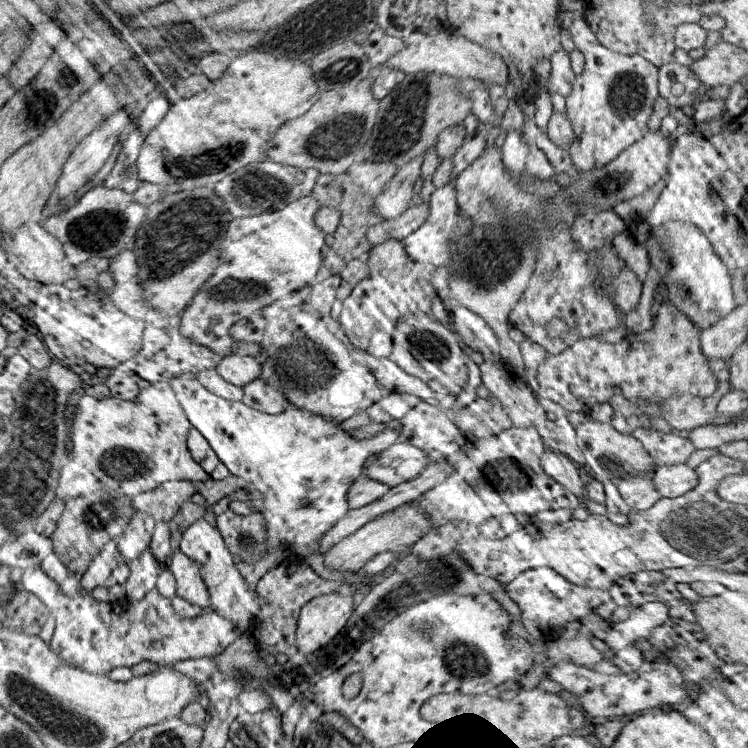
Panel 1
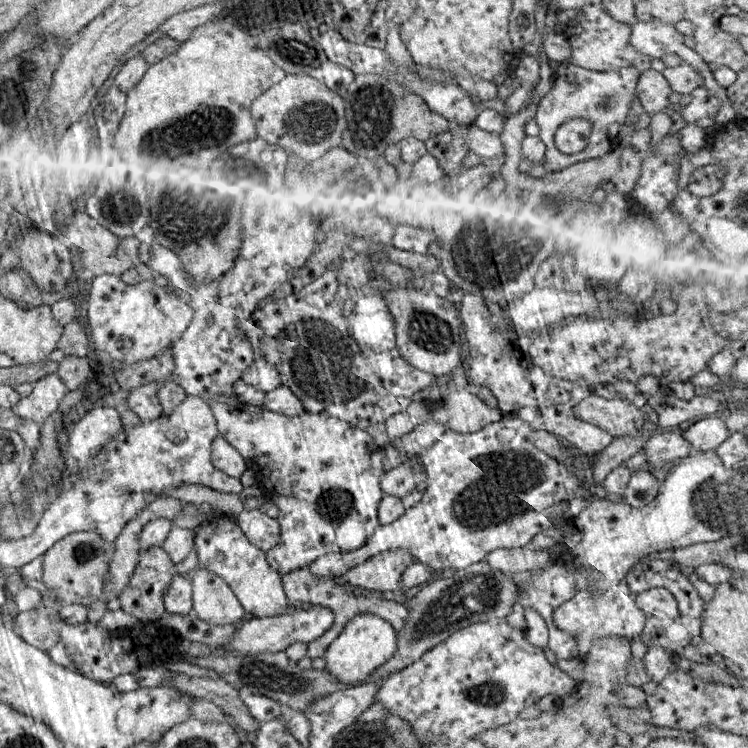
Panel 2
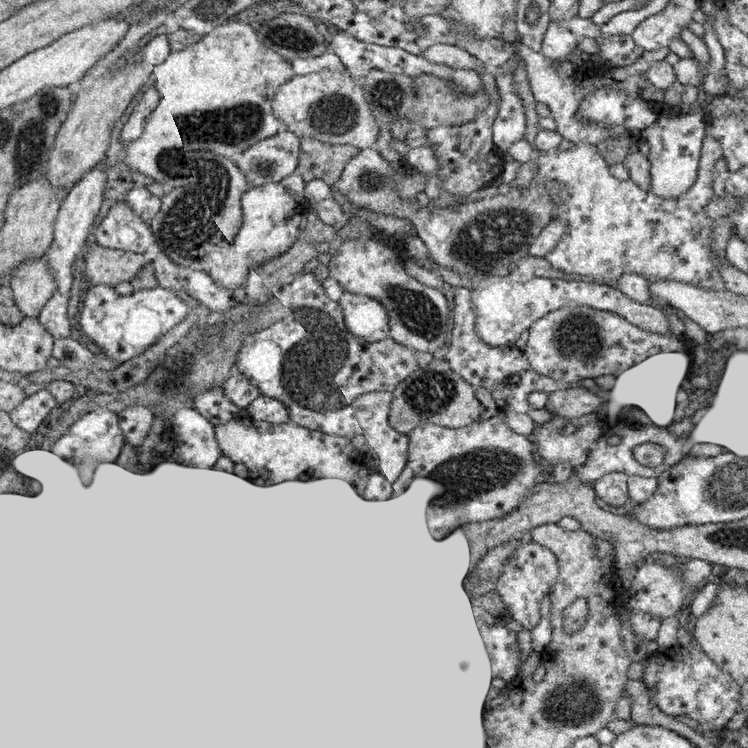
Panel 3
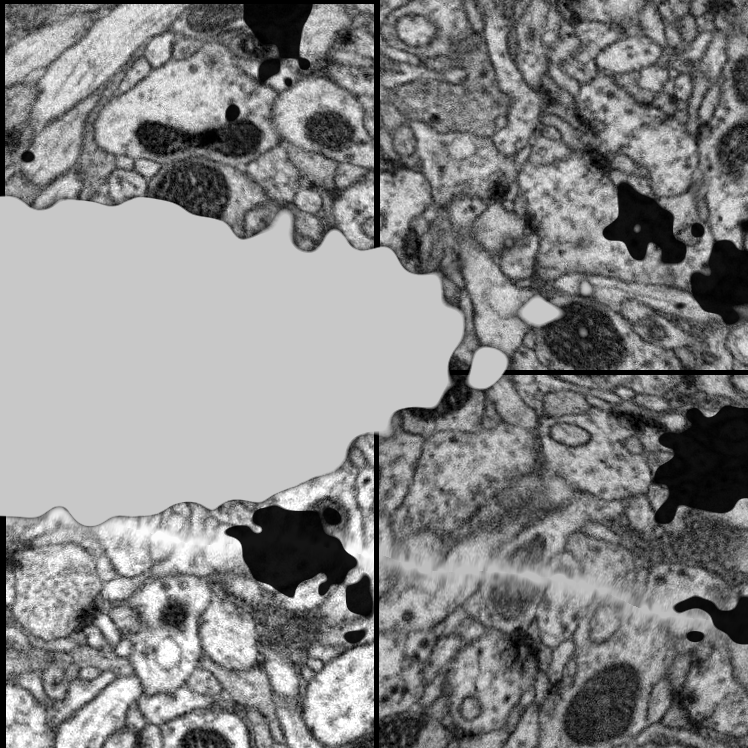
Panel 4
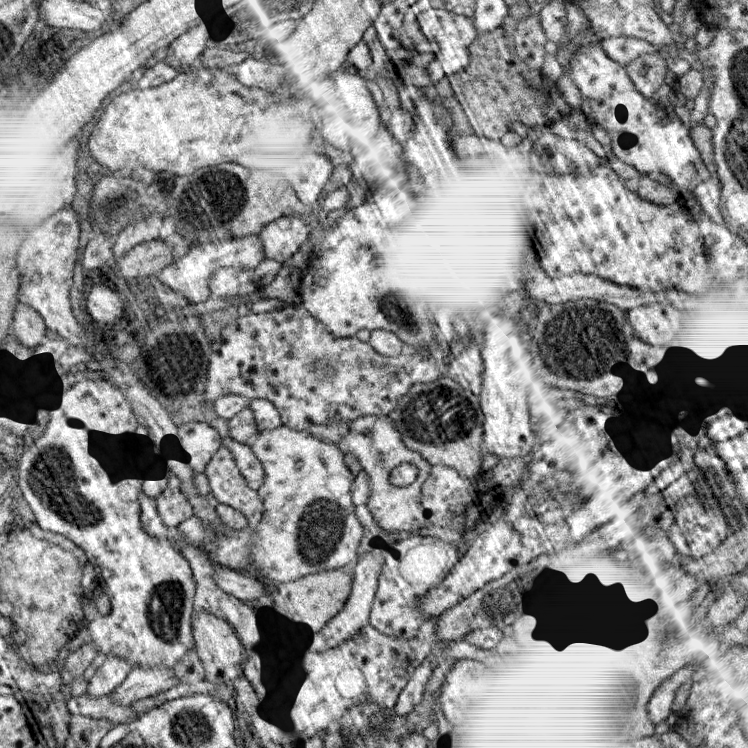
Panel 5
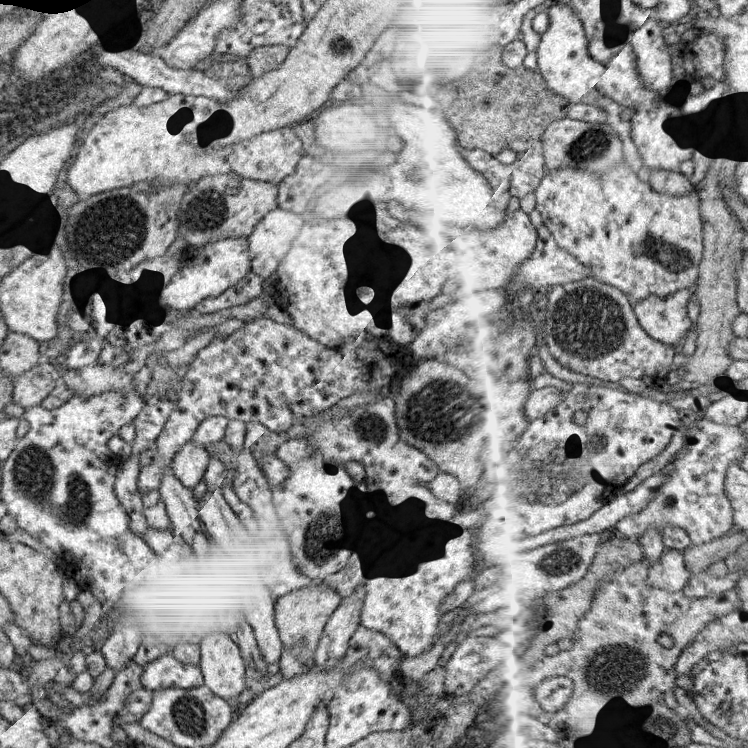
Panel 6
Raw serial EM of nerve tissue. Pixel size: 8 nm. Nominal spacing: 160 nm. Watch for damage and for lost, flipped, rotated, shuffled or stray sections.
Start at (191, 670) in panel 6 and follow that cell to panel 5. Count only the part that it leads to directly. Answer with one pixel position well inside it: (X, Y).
(141, 684)

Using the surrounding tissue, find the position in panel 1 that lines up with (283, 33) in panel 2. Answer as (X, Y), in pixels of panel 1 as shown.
(323, 56)

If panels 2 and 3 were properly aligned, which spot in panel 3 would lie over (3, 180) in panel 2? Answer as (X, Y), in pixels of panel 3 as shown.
(11, 203)

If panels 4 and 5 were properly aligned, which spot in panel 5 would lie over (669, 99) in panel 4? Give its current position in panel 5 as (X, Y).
(674, 94)

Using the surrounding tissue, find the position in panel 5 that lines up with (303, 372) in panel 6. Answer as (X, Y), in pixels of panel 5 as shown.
(316, 355)

